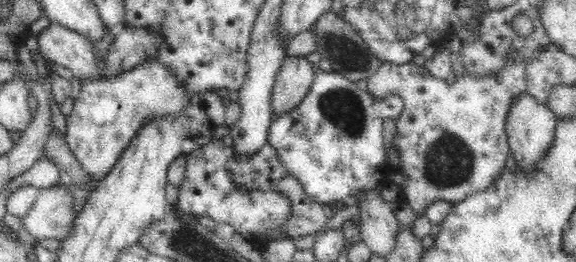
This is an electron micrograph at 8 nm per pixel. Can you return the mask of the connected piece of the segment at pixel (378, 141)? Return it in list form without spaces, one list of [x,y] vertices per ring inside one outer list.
[[[316,68],[312,87],[306,97],[295,106],[291,113],[283,113],[281,117],[272,119],[269,125],[268,142],[277,150],[281,164],[297,178],[304,187],[309,198],[319,204],[331,205],[343,201],[357,192],[364,190],[382,190],[392,183],[393,167],[385,162],[385,143],[382,128],[385,119],[397,119],[403,112],[403,100],[392,94],[385,100],[373,98],[368,91],[358,87],[357,82],[346,79],[341,73],[325,71]]]

